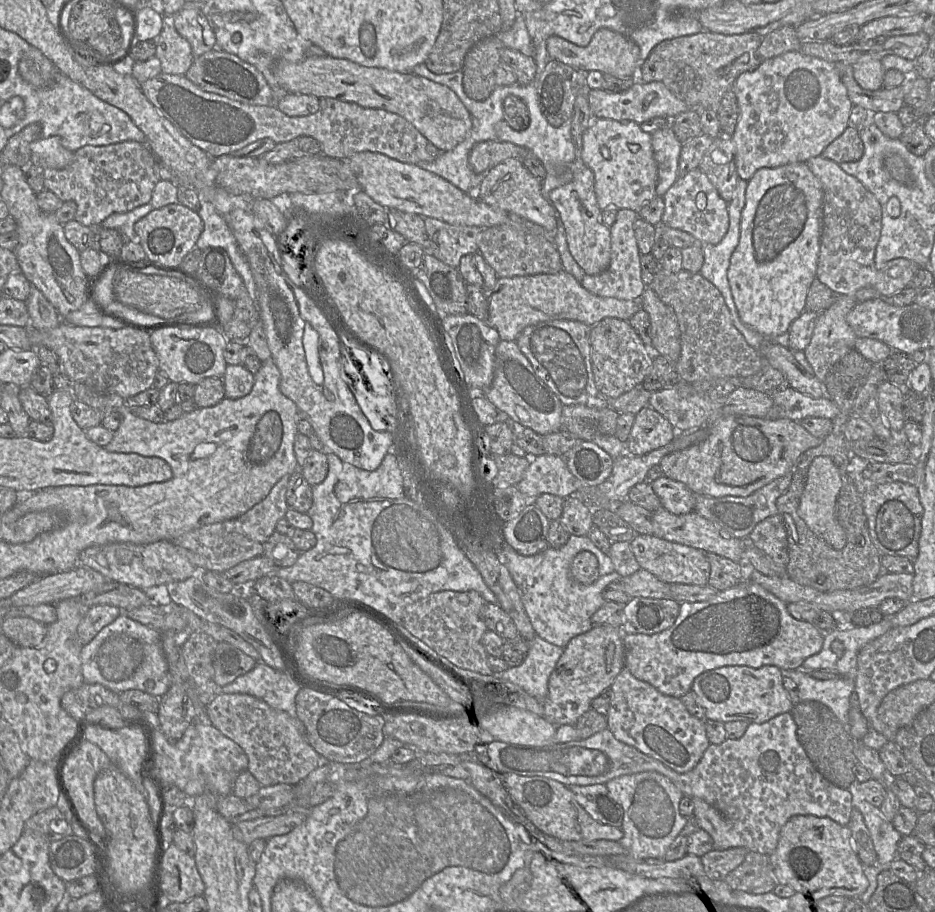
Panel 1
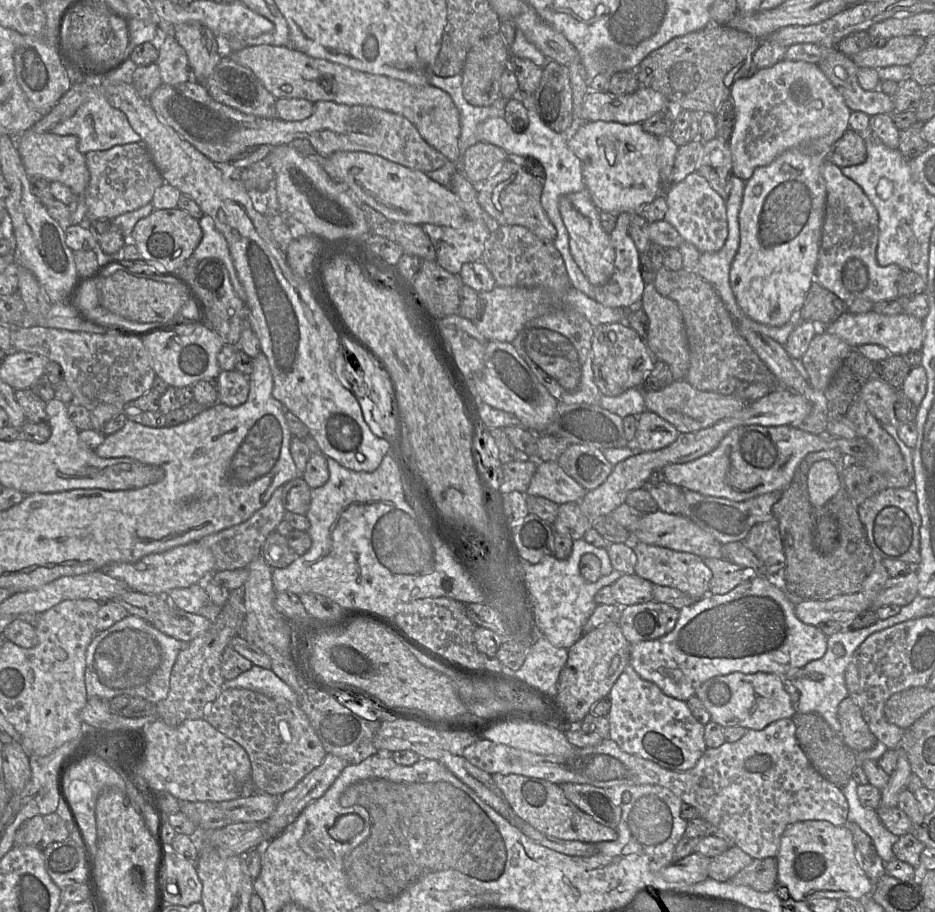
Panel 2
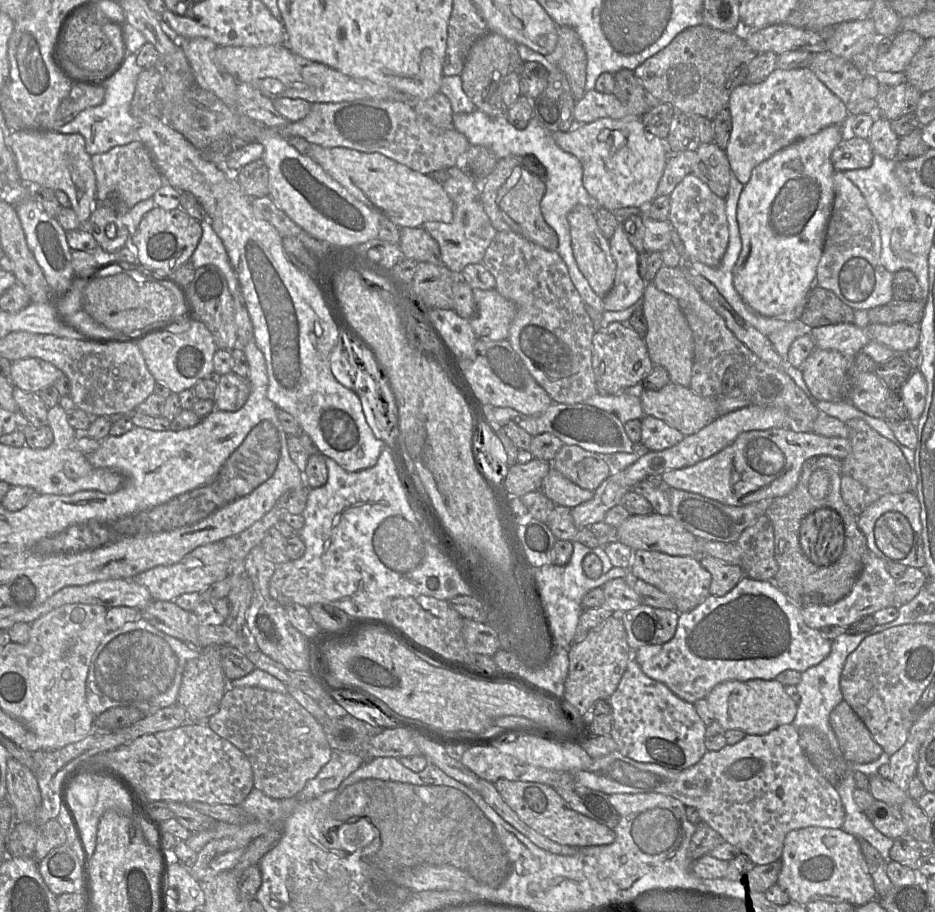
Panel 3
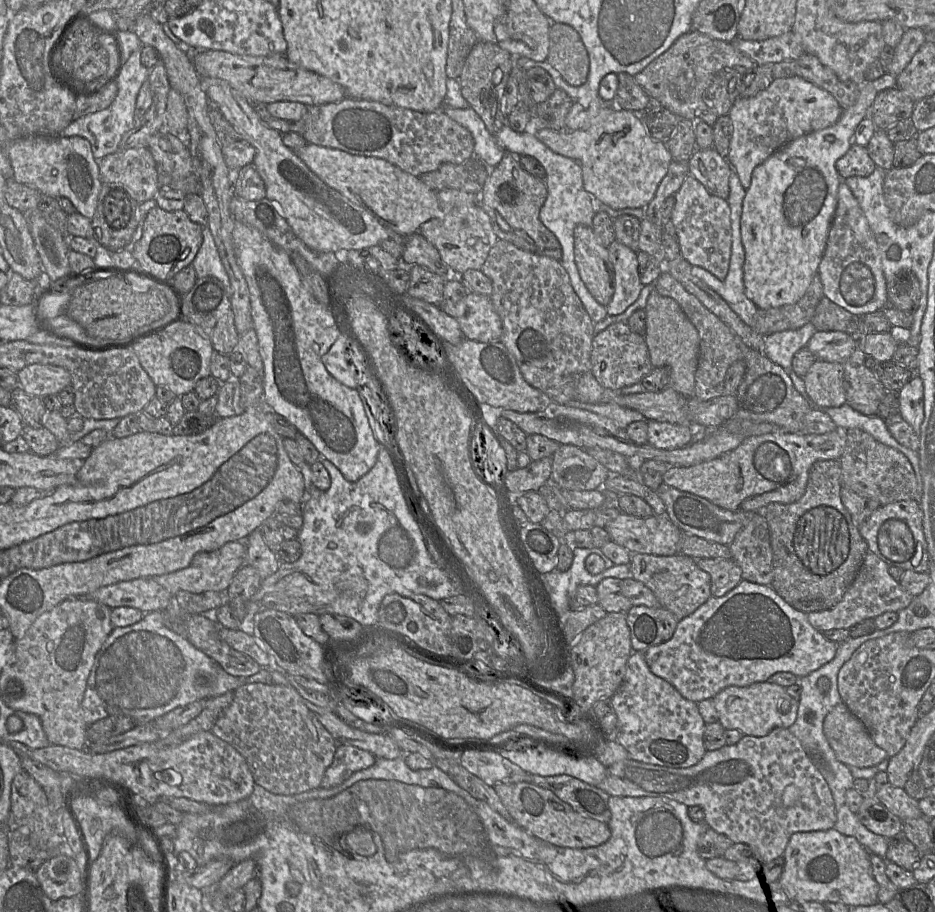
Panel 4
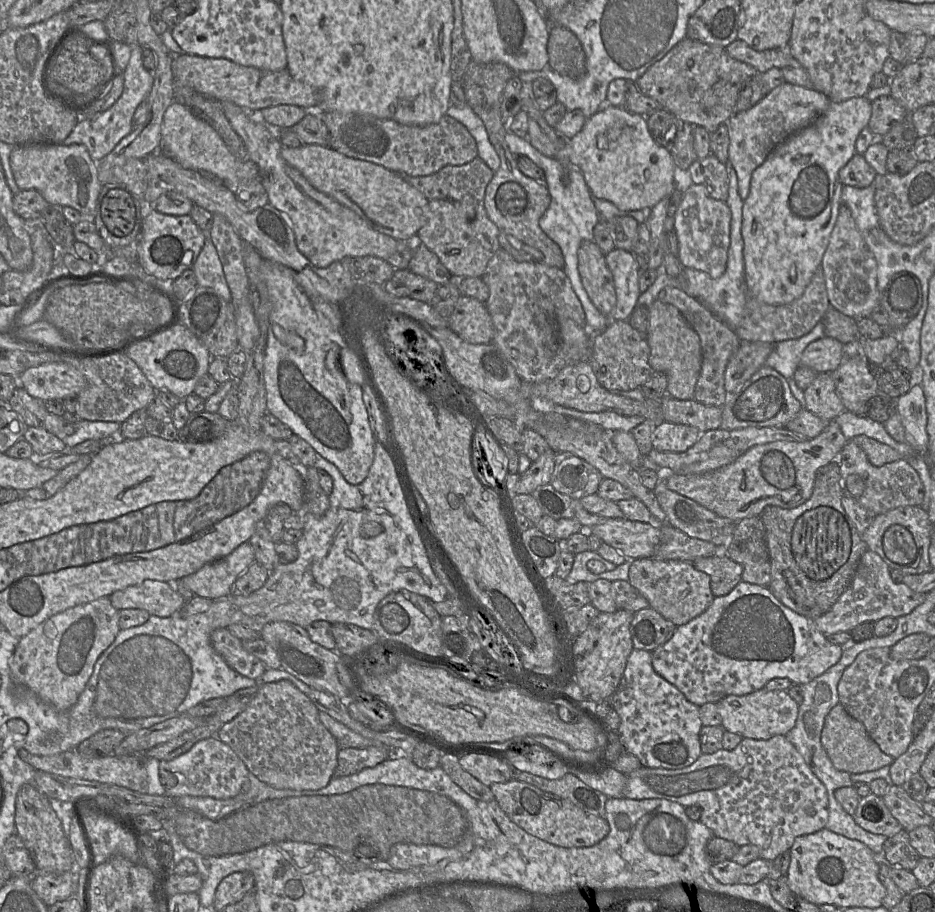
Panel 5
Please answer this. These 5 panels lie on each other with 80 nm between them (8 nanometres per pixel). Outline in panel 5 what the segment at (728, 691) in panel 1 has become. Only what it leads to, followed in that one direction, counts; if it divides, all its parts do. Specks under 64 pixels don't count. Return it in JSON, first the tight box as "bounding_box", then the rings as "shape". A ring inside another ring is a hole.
{"bounding_box":[716,688,799,740],"shape":[[[763,688],[742,696],[726,696],[716,704],[724,730],[740,734],[743,738],[756,740],[768,740],[775,735],[786,735],[795,726],[799,712],[799,704],[786,690]]]}

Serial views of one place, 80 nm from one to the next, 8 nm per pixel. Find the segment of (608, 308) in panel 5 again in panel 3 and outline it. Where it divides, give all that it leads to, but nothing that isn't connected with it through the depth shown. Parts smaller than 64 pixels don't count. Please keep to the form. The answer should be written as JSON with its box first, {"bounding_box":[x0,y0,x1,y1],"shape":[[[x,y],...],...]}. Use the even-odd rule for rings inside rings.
{"bounding_box":[568,205,616,299],"shape":[[[576,205],[568,214],[568,222],[573,255],[578,268],[592,290],[603,299],[613,287],[616,264],[611,253],[610,241],[604,237],[598,227],[595,208],[593,206]]]}

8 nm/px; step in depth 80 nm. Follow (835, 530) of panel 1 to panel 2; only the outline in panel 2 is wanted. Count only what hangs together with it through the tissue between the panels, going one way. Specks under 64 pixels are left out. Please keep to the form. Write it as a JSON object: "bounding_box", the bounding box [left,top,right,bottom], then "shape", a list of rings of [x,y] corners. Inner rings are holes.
{"bounding_box":[808,460,840,508],"shape":[[[828,460],[815,462],[808,474],[808,492],[815,508],[824,506],[840,489],[835,466]]]}

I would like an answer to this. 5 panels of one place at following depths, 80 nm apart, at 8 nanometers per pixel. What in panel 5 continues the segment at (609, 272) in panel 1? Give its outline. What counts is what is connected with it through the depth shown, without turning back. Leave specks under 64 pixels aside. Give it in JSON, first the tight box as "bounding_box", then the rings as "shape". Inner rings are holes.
{"bounding_box":[606,248,641,321],"shape":[[[614,248],[606,255],[606,263],[613,275],[614,287],[616,292],[616,305],[612,313],[608,316],[609,320],[628,321],[641,294],[639,290],[639,266],[637,258],[632,252]]]}

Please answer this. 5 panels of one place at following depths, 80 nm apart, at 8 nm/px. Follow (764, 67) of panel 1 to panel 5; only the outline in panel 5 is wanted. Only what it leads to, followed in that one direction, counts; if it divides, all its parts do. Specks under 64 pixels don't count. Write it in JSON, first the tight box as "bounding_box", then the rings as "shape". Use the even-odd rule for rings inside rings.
{"bounding_box":[728,82,831,200],"shape":[[[787,82],[775,87],[752,108],[735,112],[728,120],[729,160],[738,178],[738,193],[746,200],[751,185],[752,173],[773,151],[792,134],[810,126],[823,112],[831,101],[823,93]]]}

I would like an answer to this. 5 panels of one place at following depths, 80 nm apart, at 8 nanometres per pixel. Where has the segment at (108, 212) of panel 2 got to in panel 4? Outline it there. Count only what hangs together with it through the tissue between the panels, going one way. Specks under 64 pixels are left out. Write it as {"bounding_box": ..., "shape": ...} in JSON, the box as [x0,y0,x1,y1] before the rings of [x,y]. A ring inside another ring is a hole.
{"bounding_box":[97,147,160,203],"shape":[[[147,147],[117,151],[97,160],[102,184],[122,184],[138,203],[155,199],[160,190],[159,168]]]}

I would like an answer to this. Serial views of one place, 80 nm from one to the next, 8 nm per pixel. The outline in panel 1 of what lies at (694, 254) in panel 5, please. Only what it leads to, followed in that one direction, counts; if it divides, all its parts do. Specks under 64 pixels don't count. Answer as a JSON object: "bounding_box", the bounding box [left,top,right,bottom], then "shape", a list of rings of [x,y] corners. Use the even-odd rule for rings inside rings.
{"bounding_box":[662,168,729,244],"shape":[[[699,168],[679,177],[663,196],[665,210],[662,225],[693,235],[699,244],[718,244],[729,228],[728,202],[725,201],[708,176]]]}

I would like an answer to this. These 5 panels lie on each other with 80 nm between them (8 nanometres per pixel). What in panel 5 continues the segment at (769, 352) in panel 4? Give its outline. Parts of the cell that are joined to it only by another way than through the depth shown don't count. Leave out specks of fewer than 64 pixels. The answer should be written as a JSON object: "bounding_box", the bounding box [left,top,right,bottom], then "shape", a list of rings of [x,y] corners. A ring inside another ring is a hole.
{"bounding_box":[766,323,824,380],"shape":[[[819,323],[801,338],[775,343],[766,360],[766,365],[780,373],[787,380],[794,378],[794,373],[800,365],[800,359],[806,347],[811,342],[824,336],[824,326]]]}

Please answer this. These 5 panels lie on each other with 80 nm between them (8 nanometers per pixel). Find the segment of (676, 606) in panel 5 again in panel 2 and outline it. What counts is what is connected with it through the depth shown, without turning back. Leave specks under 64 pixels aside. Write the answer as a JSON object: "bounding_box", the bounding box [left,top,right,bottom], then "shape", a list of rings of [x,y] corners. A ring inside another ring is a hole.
{"bounding_box":[632,541,712,600],"shape":[[[632,541],[635,554],[635,574],[653,584],[676,588],[695,600],[706,596],[712,578],[711,569],[700,556],[688,552]]]}

